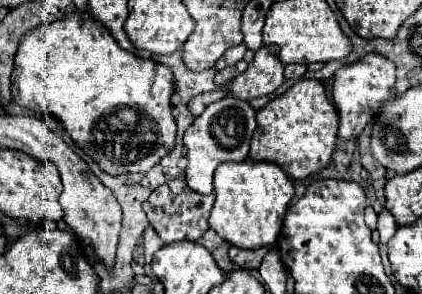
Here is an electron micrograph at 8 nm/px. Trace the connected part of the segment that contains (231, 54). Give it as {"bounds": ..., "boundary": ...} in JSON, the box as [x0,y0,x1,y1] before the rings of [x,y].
{"bounds":[214,42,247,70],"boundary":[[[244,42],[239,45],[233,46],[228,49],[224,55],[216,62],[214,68],[216,70],[223,70],[226,66],[234,64],[243,59],[243,56],[247,50],[247,47]]]}

